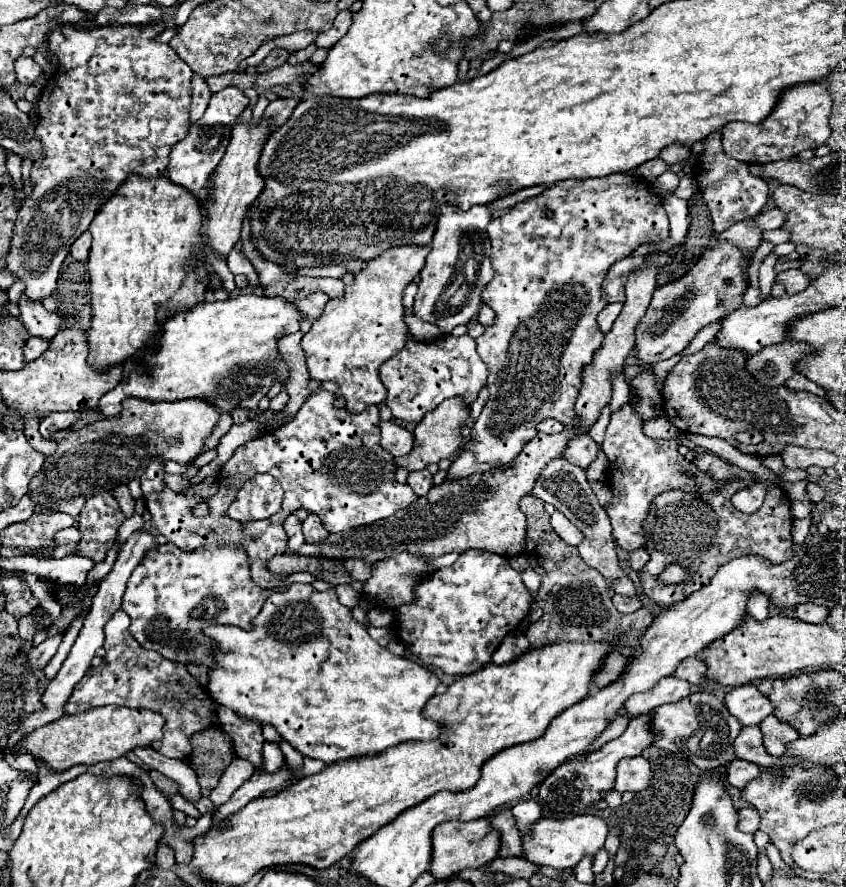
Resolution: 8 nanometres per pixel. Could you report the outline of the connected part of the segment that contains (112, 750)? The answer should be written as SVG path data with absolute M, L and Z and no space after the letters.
M99 706L81 714L63 714L61 720L39 726L27 734L17 752L29 752L35 758L47 762L53 770L67 770L75 764L97 764L105 760L117 760L139 746L151 746L163 738L165 718L159 712L145 708L123 708L123 706Z

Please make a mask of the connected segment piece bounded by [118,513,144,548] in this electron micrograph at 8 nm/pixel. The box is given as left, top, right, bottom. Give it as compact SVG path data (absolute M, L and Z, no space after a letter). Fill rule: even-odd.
M135 513L131 518L125 519L118 531L118 547L121 548L125 541L144 525L142 516Z

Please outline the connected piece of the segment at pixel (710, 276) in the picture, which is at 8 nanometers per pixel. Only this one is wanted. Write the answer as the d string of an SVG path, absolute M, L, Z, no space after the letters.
M715 242L679 280L667 282L653 292L647 314L637 324L637 358L641 364L651 366L679 354L693 336L707 324L727 316L743 304L743 294L749 280L743 276L743 250L735 242Z

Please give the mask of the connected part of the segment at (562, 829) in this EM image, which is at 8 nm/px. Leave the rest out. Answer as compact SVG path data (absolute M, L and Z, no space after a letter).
M581 814L563 820L541 818L539 824L535 824L535 836L531 836L531 840L523 840L523 858L527 858L533 864L545 864L557 870L575 868L575 864L579 864L581 858L595 858L595 854L603 848L607 836L609 824L593 814Z

